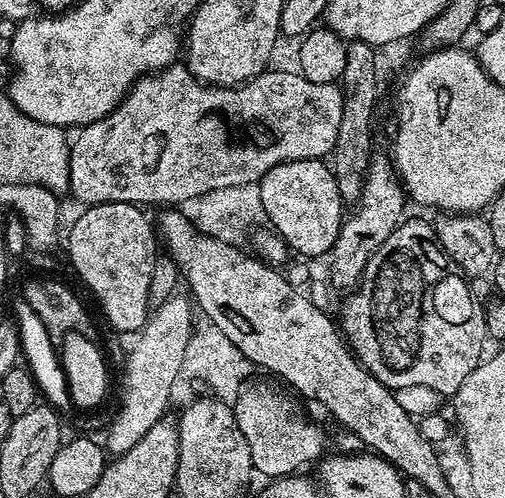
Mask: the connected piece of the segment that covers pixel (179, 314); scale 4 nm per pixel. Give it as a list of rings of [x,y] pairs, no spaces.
[[[176,292],[165,300],[165,304],[154,307],[148,313],[143,329],[134,335],[135,343],[132,344],[131,351],[127,354],[127,371],[123,374],[123,403],[120,404],[119,411],[116,412],[115,419],[112,420],[111,427],[107,430],[105,450],[108,455],[118,456],[129,452],[129,448],[133,448],[133,444],[137,444],[141,440],[141,436],[145,436],[145,432],[149,432],[149,428],[164,421],[166,414],[163,413],[169,410],[169,388],[172,387],[178,369],[181,368],[185,346],[189,344],[193,333],[191,310],[193,311],[192,299],[186,293]]]

